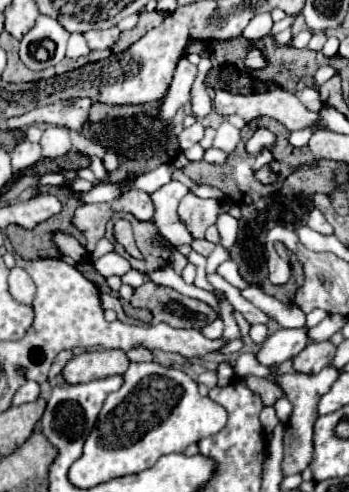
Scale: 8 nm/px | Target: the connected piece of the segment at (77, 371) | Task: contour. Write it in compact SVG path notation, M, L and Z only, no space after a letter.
M101 349L85 351L75 355L63 369L67 383L89 383L93 379L103 379L111 375L123 375L129 367L129 359L123 349Z

